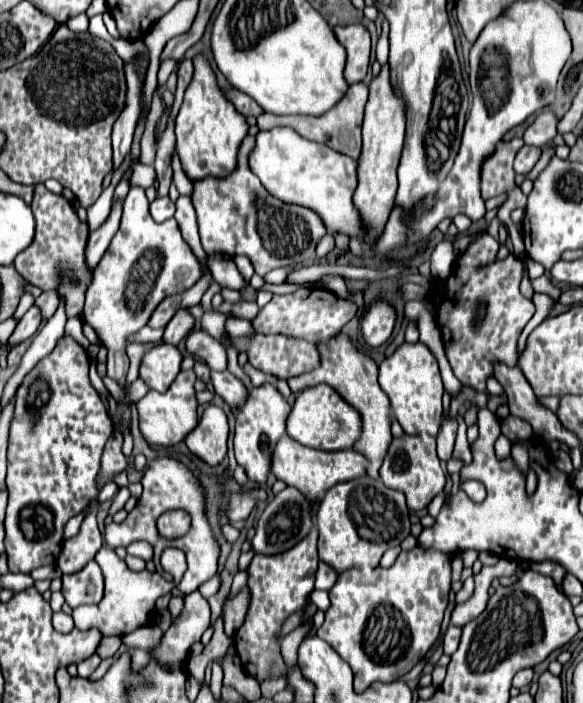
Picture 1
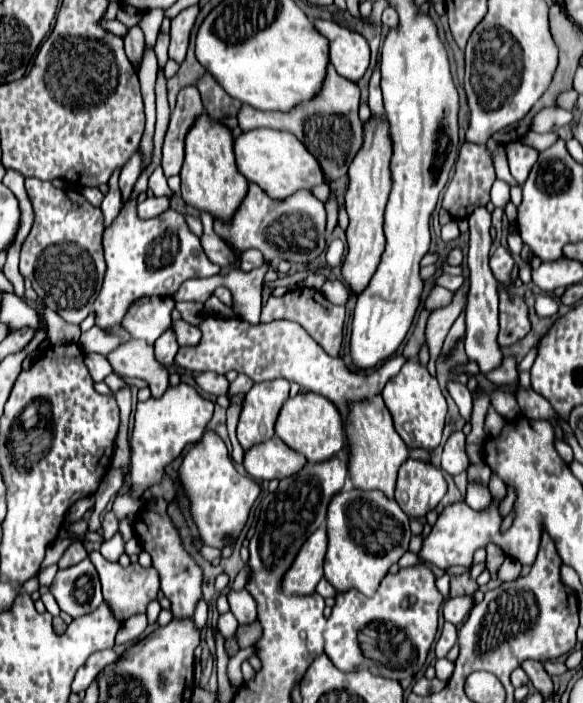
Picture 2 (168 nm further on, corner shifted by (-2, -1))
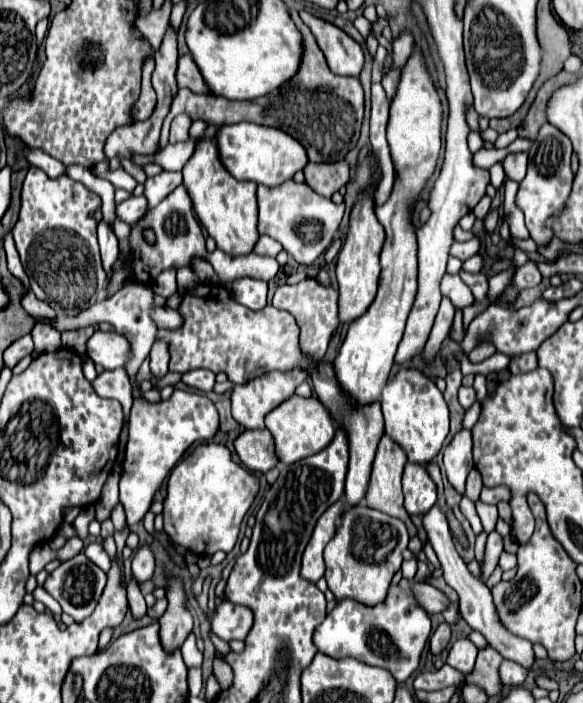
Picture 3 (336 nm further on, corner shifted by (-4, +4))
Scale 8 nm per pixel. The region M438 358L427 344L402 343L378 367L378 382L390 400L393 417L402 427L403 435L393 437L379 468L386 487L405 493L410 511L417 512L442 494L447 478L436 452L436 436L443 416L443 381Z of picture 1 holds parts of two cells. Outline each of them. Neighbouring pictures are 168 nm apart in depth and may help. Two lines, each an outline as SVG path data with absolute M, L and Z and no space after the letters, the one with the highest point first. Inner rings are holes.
M402 343L390 357L386 357L378 367L378 382L390 400L393 417L405 433L418 435L429 433L437 436L443 416L443 381L439 371L438 358L427 344Z
M403 433L400 437L392 436L379 468L379 475L386 487L403 491L410 511L417 512L424 507L427 508L436 495L442 494L447 478L441 467L441 460L436 452L436 436L429 433L418 435Z

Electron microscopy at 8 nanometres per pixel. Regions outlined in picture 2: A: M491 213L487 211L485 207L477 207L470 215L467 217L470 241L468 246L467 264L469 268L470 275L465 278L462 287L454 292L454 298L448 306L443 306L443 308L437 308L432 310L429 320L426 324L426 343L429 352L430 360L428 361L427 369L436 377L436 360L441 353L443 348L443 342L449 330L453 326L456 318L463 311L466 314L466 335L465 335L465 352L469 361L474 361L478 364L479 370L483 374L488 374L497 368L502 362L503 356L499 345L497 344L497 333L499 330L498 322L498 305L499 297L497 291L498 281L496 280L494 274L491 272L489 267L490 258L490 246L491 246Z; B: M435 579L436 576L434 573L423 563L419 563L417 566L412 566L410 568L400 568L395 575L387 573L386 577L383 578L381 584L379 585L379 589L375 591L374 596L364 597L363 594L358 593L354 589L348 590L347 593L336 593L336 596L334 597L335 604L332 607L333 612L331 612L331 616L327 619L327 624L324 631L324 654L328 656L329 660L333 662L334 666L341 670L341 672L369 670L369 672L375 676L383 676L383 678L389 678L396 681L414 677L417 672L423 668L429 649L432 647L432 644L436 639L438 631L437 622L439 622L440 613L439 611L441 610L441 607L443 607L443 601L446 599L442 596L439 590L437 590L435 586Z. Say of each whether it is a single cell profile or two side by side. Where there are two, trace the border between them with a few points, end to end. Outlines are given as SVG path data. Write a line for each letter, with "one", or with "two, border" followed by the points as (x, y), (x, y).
A: two, border (467, 277), (469, 285), (467, 287), (464, 310)
B: one

